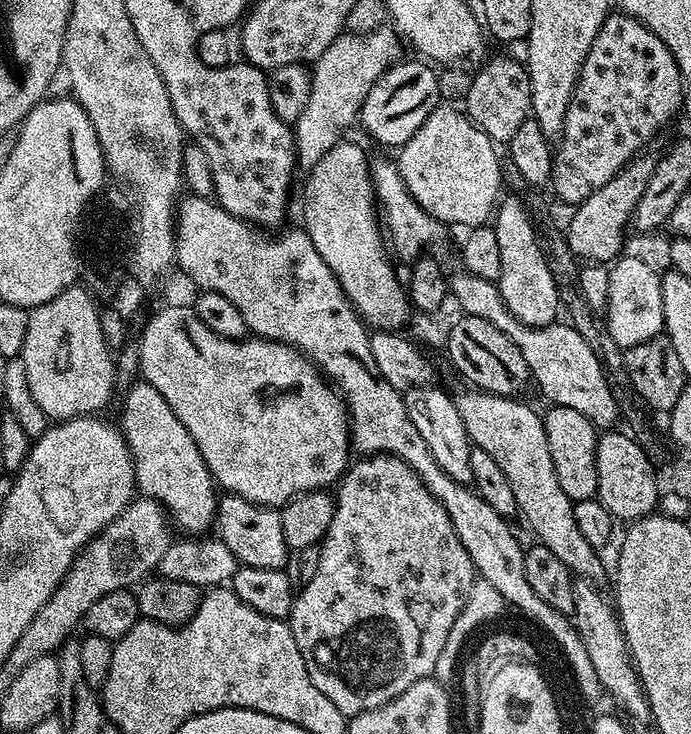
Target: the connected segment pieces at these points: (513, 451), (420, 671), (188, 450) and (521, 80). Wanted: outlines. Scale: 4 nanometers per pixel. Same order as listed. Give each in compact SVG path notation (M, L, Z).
M463 386L457 392L451 393L454 406L458 406L458 414L462 414L462 426L466 426L466 434L475 447L486 450L502 474L506 474L510 486L514 490L514 502L519 519L528 523L530 531L536 535L535 539L551 550L554 555L566 562L566 566L572 572L573 577L582 580L600 582L604 576L604 564L600 561L601 553L586 542L586 538L578 531L578 522L574 522L573 500L562 490L558 482L558 473L554 470L554 458L550 458L550 442L546 442L546 426L543 415L535 412L528 404L523 404L523 399L511 396L495 396L493 392L482 392L478 388Z
M383 454L365 456L357 461L357 464L355 461L345 471L335 489L337 492L334 492L336 502L334 518L330 520L330 530L326 530L324 539L318 545L320 549L318 570L314 578L310 578L310 583L295 593L292 614L286 621L292 628L294 642L298 642L298 650L306 662L306 670L310 670L310 682L314 682L314 686L318 686L318 690L322 690L322 694L326 694L326 698L330 698L330 702L334 702L334 706L338 706L338 710L342 710L342 714L349 718L356 716L359 712L374 710L398 698L398 694L402 694L402 690L410 690L414 682L426 680L432 676L438 654L446 643L447 634L463 608L473 581L477 579L476 569L470 562L470 554L466 554L466 546L462 546L450 522L450 514L446 514L442 502L438 502L438 498L434 498L434 494L426 490L422 478L414 474L409 464L402 462L397 456Z
M137 379L136 383L123 393L123 396L125 412L122 431L132 455L132 465L136 471L136 487L139 495L152 497L160 505L163 505L171 523L184 531L181 533L207 533L204 531L213 527L216 518L218 485L212 479L202 454L198 454L198 446L194 446L194 438L190 438L186 426L182 426L182 422L178 422L174 410L170 410L170 405L166 402L166 398L162 398L162 394L158 394L158 390L154 390L154 386L150 386L147 380Z
M500 56L489 64L481 63L480 69L474 72L468 87L468 93L462 98L462 108L469 118L492 139L497 146L506 146L514 138L518 126L532 115L530 102L530 78L528 69L523 63Z

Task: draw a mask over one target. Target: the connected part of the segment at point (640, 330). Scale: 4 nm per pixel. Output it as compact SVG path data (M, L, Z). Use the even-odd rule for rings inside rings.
M621 255L608 268L610 274L610 298L606 309L608 336L620 350L638 346L664 332L661 273L655 272L646 261L628 255Z

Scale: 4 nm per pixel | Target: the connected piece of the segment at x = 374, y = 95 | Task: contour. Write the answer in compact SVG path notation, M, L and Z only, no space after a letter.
M408 60L405 64L397 62L392 67L387 68L384 75L368 91L366 98L360 104L359 127L364 127L378 143L385 144L386 147L393 148L393 150L403 148L406 142L410 142L410 138L414 138L414 134L422 126L422 122L426 122L428 115L435 110L442 100L437 69L431 63L416 60Z

